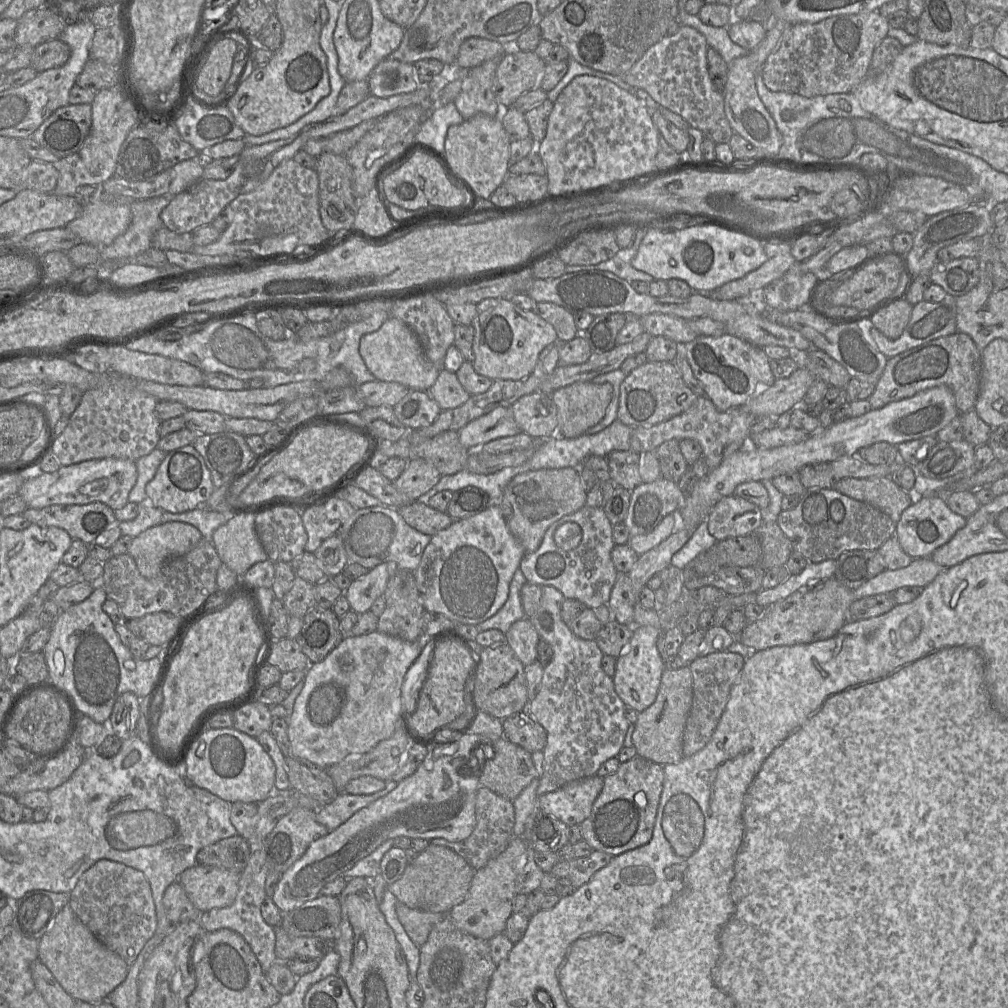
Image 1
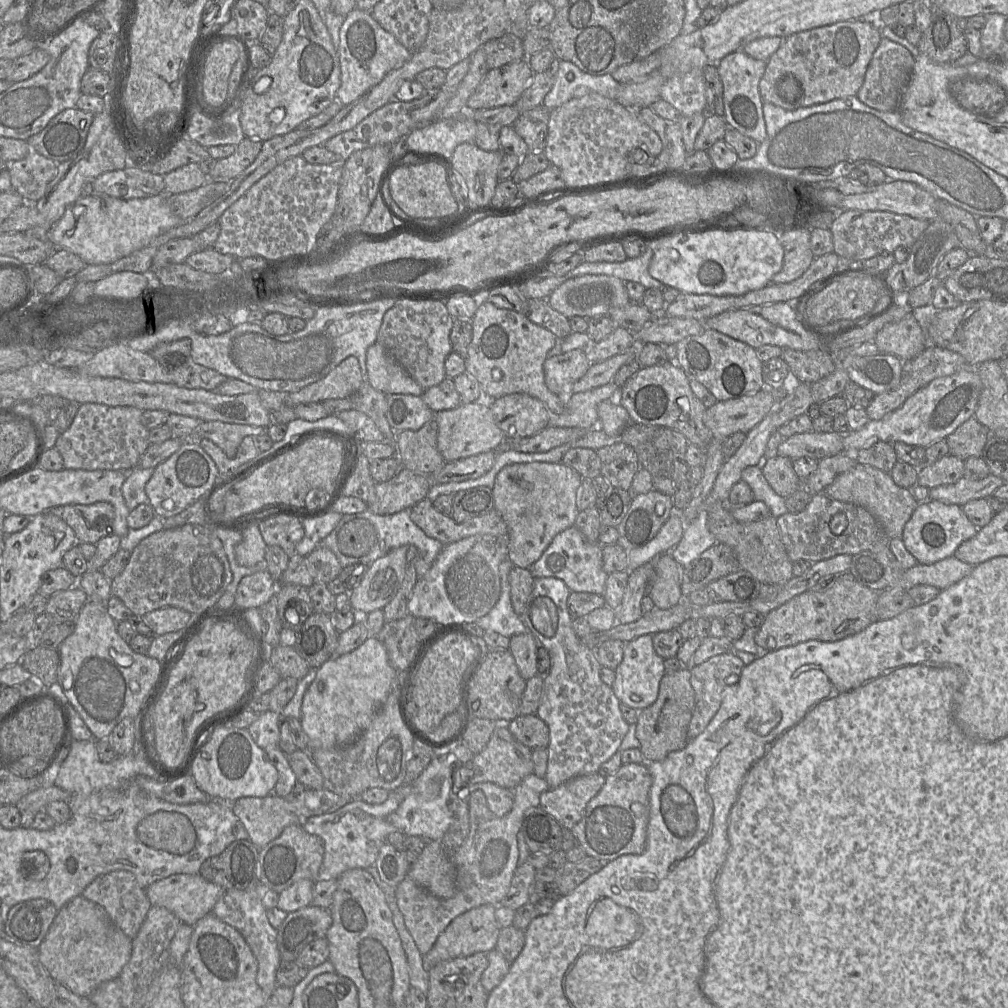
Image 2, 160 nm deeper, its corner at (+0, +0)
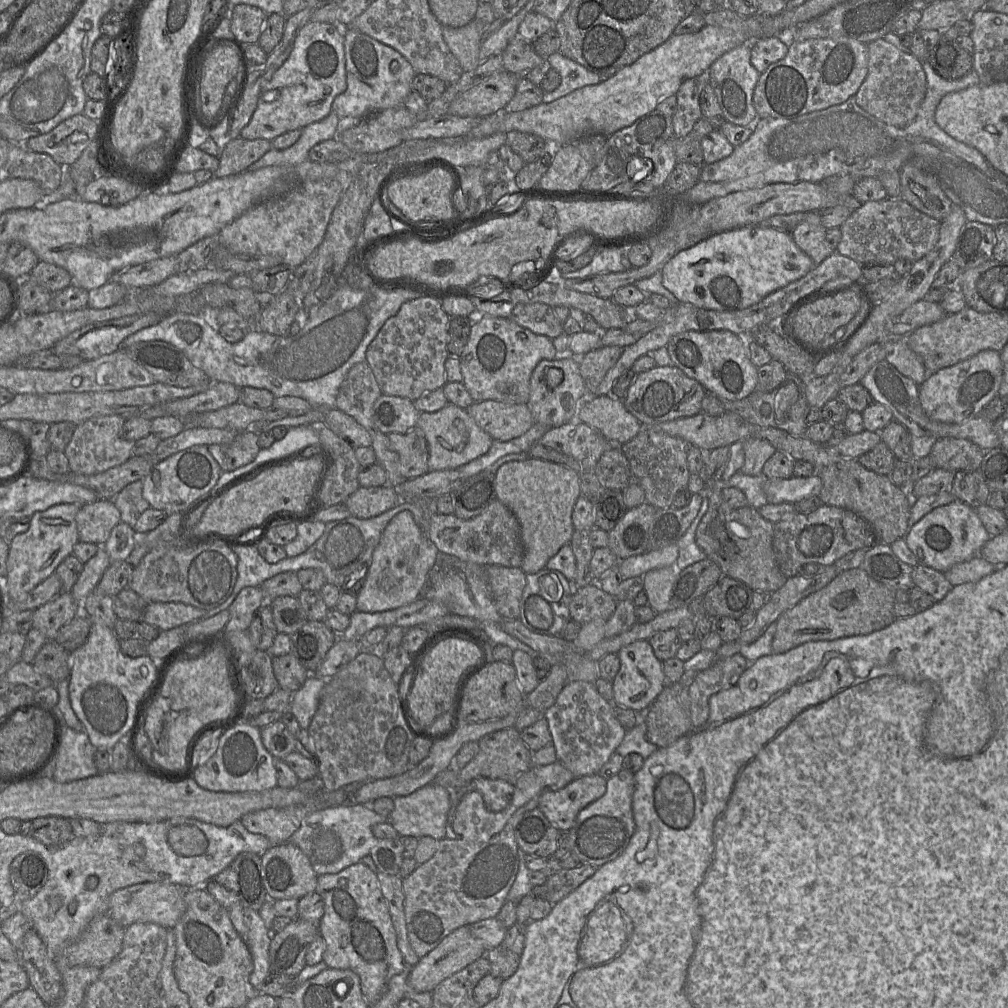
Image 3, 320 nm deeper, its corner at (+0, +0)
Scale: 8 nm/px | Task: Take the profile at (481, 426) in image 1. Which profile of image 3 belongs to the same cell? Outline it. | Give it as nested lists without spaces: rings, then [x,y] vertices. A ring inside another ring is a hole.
[[[450,403],[436,412],[421,412],[416,427],[424,432],[427,440],[429,471],[458,469],[486,454],[494,441],[477,425],[466,409]]]

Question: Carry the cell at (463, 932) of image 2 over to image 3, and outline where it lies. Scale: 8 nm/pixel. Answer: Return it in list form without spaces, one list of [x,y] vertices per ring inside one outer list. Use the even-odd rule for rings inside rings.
[[[461,926],[448,934],[433,950],[420,958],[418,963],[411,968],[407,979],[408,989],[414,992],[432,992],[443,980],[485,955],[482,941],[471,934],[468,926]]]

